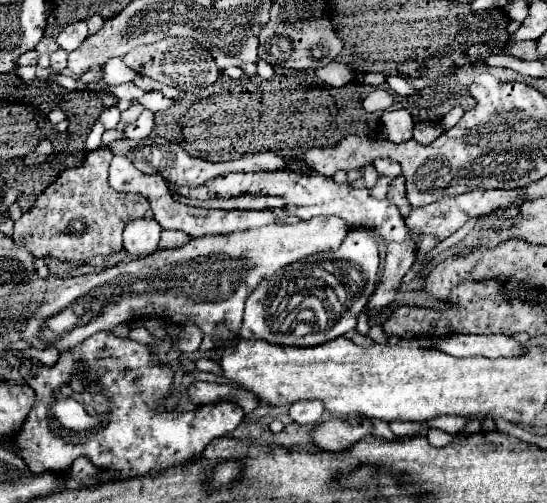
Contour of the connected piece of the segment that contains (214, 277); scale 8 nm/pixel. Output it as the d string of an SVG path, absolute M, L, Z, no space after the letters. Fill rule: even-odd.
M328 216L292 224L270 224L224 236L192 238L182 248L158 250L156 254L128 264L118 264L114 268L64 280L58 288L46 294L38 314L22 328L22 336L34 348L56 348L58 352L66 352L96 332L114 330L118 324L140 316L158 316L168 324L196 324L204 334L202 352L228 348L234 342L214 340L214 332L218 328L216 324L226 324L226 328L236 334L242 326L244 302L262 280L274 276L278 270L282 270L282 266L308 258L310 254L338 250L346 234L348 226L342 222L342 218ZM68 306L78 316L74 328L56 340L44 340L44 322Z

